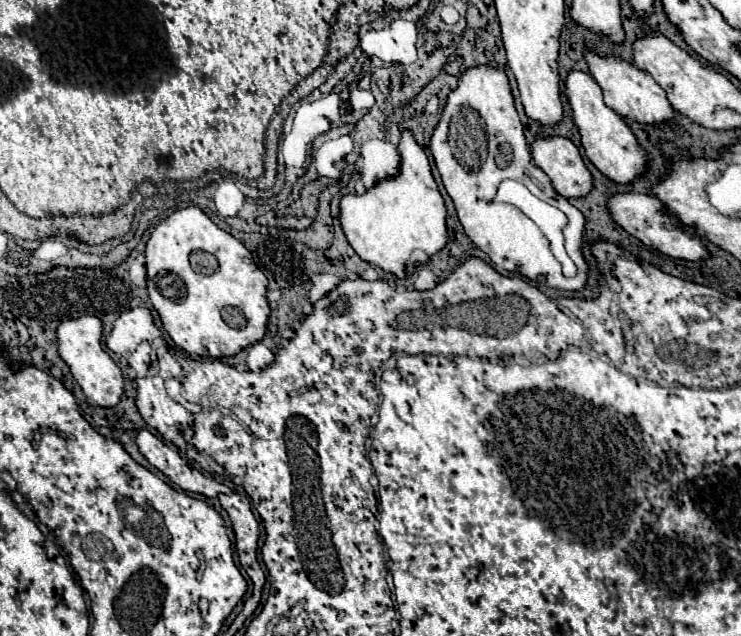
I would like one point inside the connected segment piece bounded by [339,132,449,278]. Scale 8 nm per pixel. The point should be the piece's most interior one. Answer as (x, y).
(390, 221)

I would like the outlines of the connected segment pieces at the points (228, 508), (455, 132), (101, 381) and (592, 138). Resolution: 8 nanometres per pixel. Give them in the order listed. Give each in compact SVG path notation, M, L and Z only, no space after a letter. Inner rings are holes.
M233 492L229 496L219 494L219 502L223 506L223 510L229 514L229 520L233 524L233 532L235 532L235 548L237 548L237 556L239 556L239 564L243 566L243 570L249 574L249 578L253 580L253 598L251 602L247 602L245 610L257 608L259 600L261 600L261 590L266 582L266 577L257 562L257 542L259 542L259 524L251 512L251 502L245 494Z
M475 66L461 74L459 86L449 94L441 122L431 136L429 150L441 174L443 186L457 208L457 216L465 234L479 250L483 250L491 258L497 268L517 272L533 282L543 282L541 286L551 286L557 290L581 292L585 288L589 276L589 264L581 252L585 236L585 216L569 200L559 196L549 176L533 164L505 72L491 66ZM507 178L527 182L529 190L537 198L545 198L547 204L559 208L569 218L563 234L565 248L573 262L579 266L579 274L575 278L565 278L561 265L549 249L548 240L532 220L513 205L491 204L499 184Z
M81 316L77 320L67 320L67 322L61 322L57 328L59 354L69 366L83 394L87 396L87 402L91 406L113 408L119 404L123 396L123 374L119 366L113 362L113 358L101 348L101 336L103 336L101 320L95 316Z
M573 70L569 72L565 86L585 154L595 164L595 168L617 184L631 184L641 178L647 172L647 152L639 146L635 134L629 130L623 118L605 106L601 88L595 84L595 80L585 72Z

